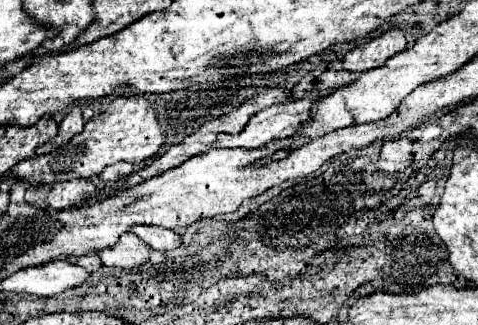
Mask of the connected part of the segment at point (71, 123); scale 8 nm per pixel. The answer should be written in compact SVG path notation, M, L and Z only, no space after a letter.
M73 107L73 109L63 117L63 121L61 121L61 125L59 125L59 133L57 133L57 137L53 139L53 143L51 143L51 145L45 145L45 147L39 147L35 153L37 153L37 155L43 155L43 153L49 153L49 151L61 147L61 145L67 143L71 137L75 137L75 133L83 131L83 125L85 125L85 123L83 123L83 117L81 117L81 107Z

